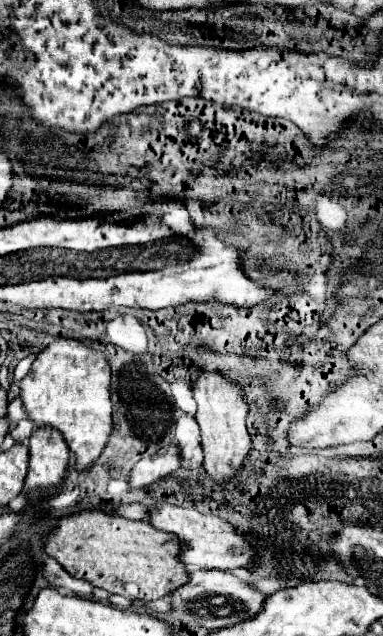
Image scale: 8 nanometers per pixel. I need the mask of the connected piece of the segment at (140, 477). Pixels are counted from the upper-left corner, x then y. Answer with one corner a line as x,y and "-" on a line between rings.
166,445
154,455
138,461
132,467
130,475
130,489
140,489
146,485
152,485
158,479
164,479
172,475
180,467
180,455
176,445

